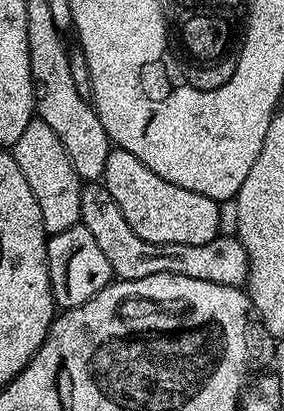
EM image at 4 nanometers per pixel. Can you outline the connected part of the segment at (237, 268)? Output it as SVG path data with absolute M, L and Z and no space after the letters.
M96 181L82 186L80 223L90 229L94 241L98 241L117 280L154 277L154 273L174 273L214 281L218 285L240 287L248 277L248 254L239 238L219 234L214 241L206 241L206 245L166 245L142 241L142 237L126 225L126 217L122 217L122 209L118 209L114 197L110 197L108 190Z

